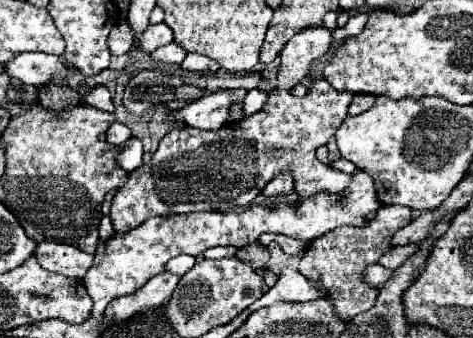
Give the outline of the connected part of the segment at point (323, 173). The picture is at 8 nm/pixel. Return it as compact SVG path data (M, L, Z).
M311 27L309 31L301 31L301 35L295 35L291 43L283 47L277 73L279 87L269 91L269 99L261 111L237 123L227 123L219 131L201 131L187 125L169 131L161 139L153 159L131 171L125 187L113 197L111 221L115 231L127 233L155 215L191 211L227 213L249 207L263 187L287 169L293 173L299 201L317 193L341 193L353 175L323 165L315 157L315 151L319 145L327 145L345 121L353 93L337 91L325 79L313 81L305 97L291 93L291 89L309 75L313 61L323 57L329 47L329 29Z

